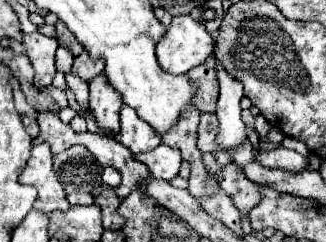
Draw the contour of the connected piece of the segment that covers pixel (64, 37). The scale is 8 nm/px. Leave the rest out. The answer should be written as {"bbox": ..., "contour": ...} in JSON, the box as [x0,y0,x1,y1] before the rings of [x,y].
{"bbox":[54,21,84,57],"contour":[[[58,21],[54,27],[56,27],[56,39],[58,39],[58,43],[60,43],[62,47],[66,47],[74,57],[78,57],[78,55],[84,51],[82,43],[68,31],[68,27],[66,27],[64,23]]]}

